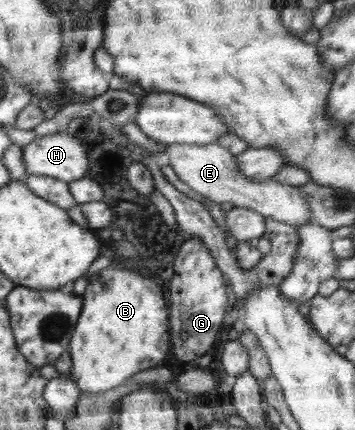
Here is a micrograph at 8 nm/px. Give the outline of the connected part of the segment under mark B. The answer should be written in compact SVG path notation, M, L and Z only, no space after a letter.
M112 263L87 279L82 316L75 327L68 353L72 360L71 380L79 385L81 393L97 393L128 382L134 374L158 367L170 350L172 336L169 334L167 290L158 286L154 278L141 274L131 263L121 265L121 268Z

